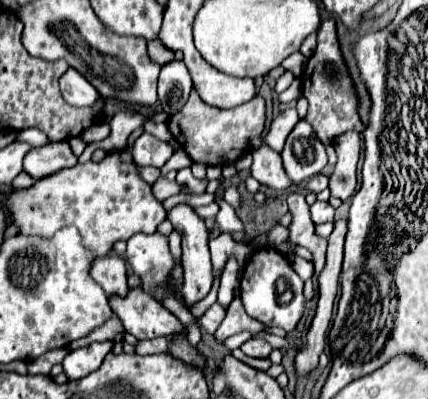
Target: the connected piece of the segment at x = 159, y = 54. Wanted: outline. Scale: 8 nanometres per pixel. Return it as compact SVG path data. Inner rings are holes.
M155 37L155 39L149 41L149 55L151 55L153 61L157 61L157 63L161 63L161 65L165 65L165 61L169 61L169 59L175 57L175 53L173 53L171 49L165 49L165 47L159 43L159 37Z

